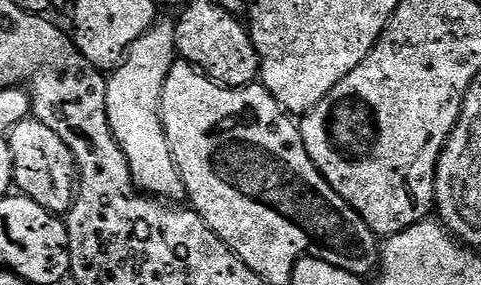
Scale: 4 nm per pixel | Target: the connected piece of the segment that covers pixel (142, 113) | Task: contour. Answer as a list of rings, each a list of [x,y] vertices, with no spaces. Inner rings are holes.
[[[172,22],[154,23],[150,31],[129,46],[125,58],[113,68],[105,84],[107,121],[115,141],[127,157],[133,182],[144,194],[166,201],[177,201],[185,195],[185,186],[161,120],[163,85],[167,73],[171,73],[179,59],[173,28]]]

